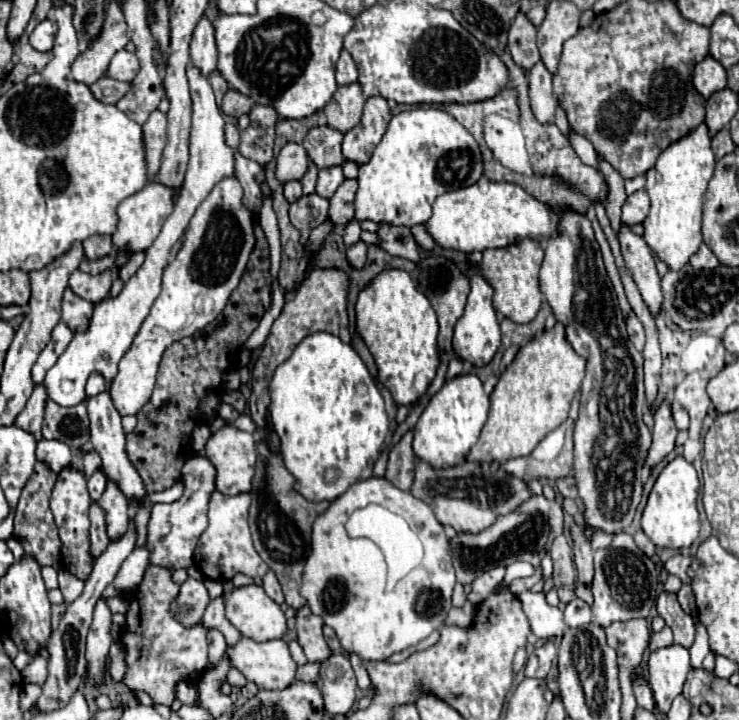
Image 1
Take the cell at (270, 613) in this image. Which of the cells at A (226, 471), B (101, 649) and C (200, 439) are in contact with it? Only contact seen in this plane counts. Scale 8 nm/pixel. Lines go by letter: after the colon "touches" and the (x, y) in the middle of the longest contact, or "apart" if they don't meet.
A: apart
B: apart
C: apart

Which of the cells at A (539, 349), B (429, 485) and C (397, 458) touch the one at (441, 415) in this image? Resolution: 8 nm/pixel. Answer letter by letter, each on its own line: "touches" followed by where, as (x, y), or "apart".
A: touches (483, 426)
B: touches (439, 468)
C: touches (412, 445)

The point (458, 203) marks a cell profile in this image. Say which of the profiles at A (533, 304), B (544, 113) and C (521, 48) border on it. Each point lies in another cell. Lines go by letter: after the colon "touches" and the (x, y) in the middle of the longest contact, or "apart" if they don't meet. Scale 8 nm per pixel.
A: touches (508, 244)
B: apart
C: apart

